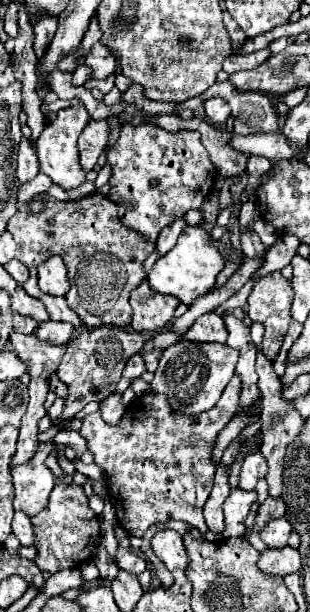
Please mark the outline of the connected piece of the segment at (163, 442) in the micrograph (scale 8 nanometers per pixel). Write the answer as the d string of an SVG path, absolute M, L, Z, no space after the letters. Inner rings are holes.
M233 376L219 402L199 416L175 416L167 408L165 396L145 392L127 406L117 426L109 426L99 412L83 418L79 434L87 440L95 464L105 472L109 500L127 534L143 536L151 524L163 520L187 522L201 534L209 530L203 520L203 506L217 470L213 448L219 432L235 414L235 404L239 404L239 376Z

